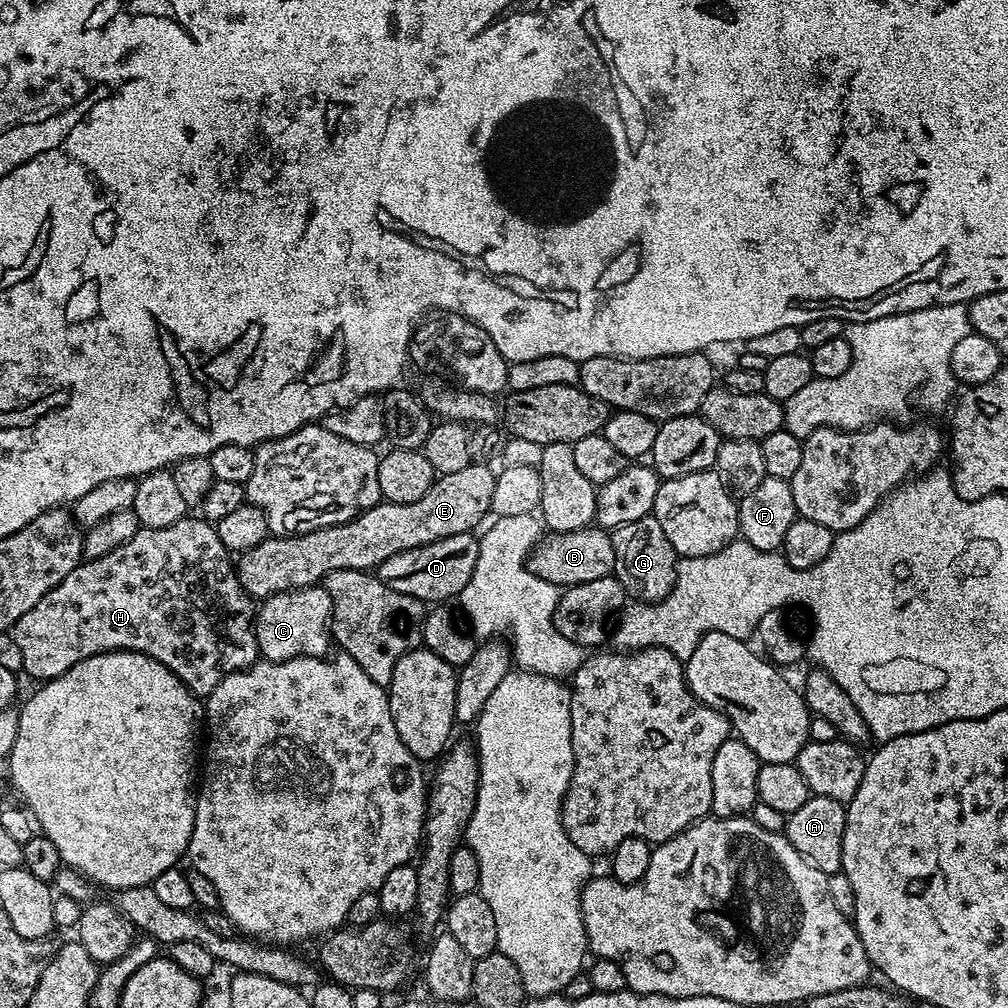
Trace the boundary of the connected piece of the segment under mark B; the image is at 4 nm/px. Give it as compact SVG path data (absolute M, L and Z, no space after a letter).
M599 526L545 535L528 557L528 569L538 574L538 578L557 586L571 586L594 582L594 578L606 578L616 571L612 537Z

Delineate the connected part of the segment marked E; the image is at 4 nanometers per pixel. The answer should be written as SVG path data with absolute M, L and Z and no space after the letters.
M473 462L466 466L466 470L437 475L430 490L426 490L418 502L406 505L381 502L359 512L352 520L331 524L301 536L269 535L267 540L239 557L234 571L249 596L263 598L288 592L291 588L319 585L334 570L362 572L379 569L386 558L402 550L414 550L454 534L472 532L476 527L479 529L485 523L484 515L487 517L492 507L495 481L496 472L493 469Z

